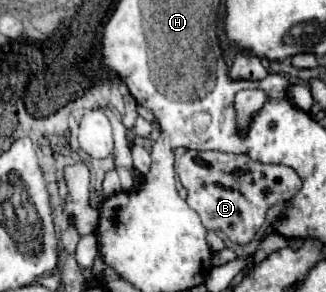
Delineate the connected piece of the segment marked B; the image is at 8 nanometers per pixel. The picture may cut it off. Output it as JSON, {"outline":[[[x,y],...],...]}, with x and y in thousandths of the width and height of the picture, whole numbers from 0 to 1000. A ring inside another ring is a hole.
{"outline":[[[574,514],[543,562],[543,603],[574,644],[574,699],[598,719],[635,788],[678,788],[702,822],[758,836],[776,822],[825,705],[880,692],[923,644],[923,610],[899,575],[862,562],[782,555],[752,527],[696,527],[672,514]]]}

